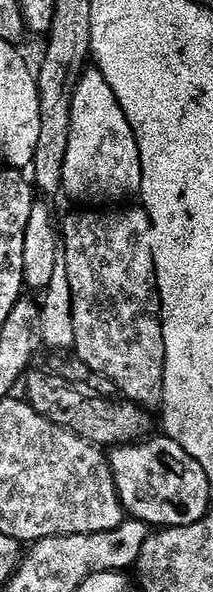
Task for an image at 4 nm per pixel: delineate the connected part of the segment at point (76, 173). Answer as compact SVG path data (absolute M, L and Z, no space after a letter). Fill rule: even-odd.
M97 69L84 70L83 75L79 78L79 82L75 84L75 92L73 93L73 101L71 102L71 128L69 129L69 147L65 149L65 165L63 166L63 185L62 194L68 195L71 199L76 199L79 205L119 205L124 201L131 201L139 195L141 189L141 153L137 149L137 141L133 129L129 125L129 121L125 117L125 113L121 109L121 105L117 101L117 97L113 93L113 89L109 89L109 81L105 81L105 77Z

